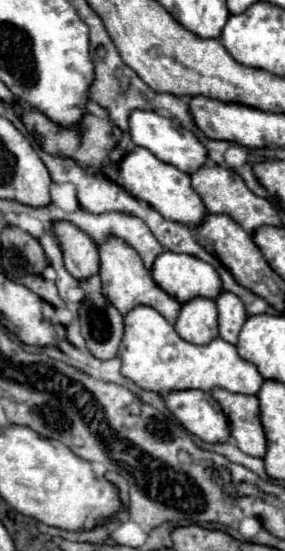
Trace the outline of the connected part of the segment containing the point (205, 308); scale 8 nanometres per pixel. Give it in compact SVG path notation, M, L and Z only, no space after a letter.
M194 298L182 304L174 328L186 342L198 346L218 338L218 310L214 300Z

